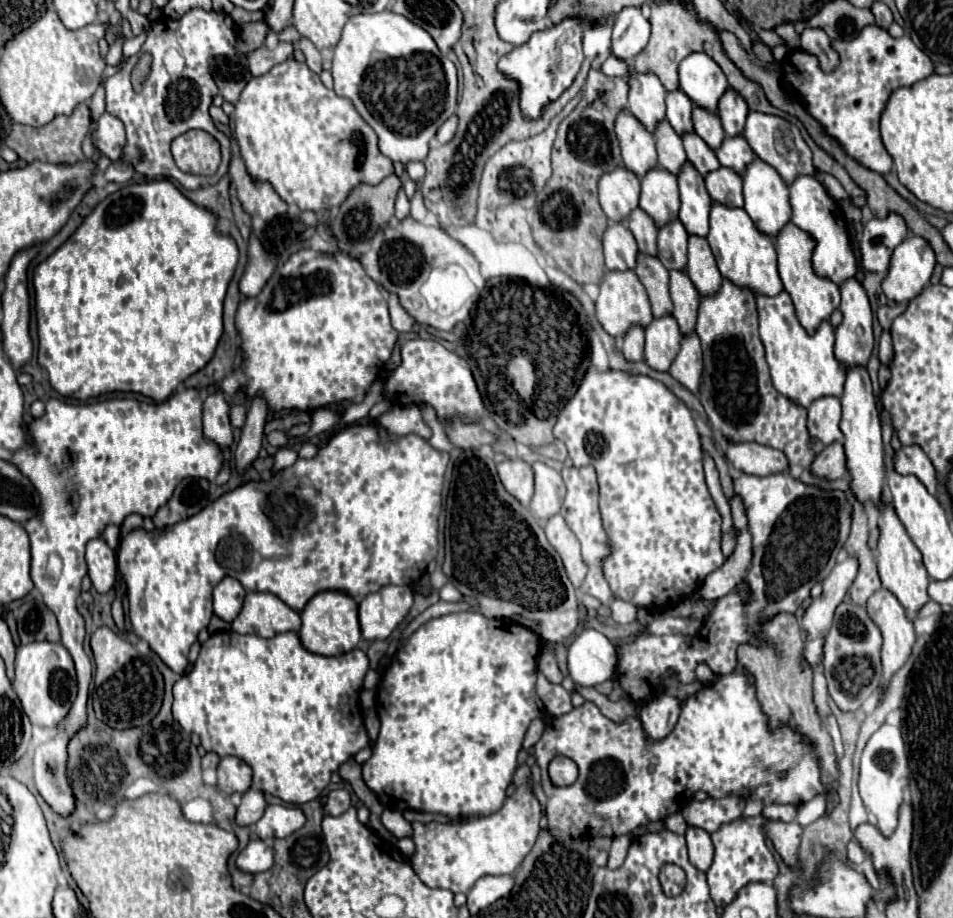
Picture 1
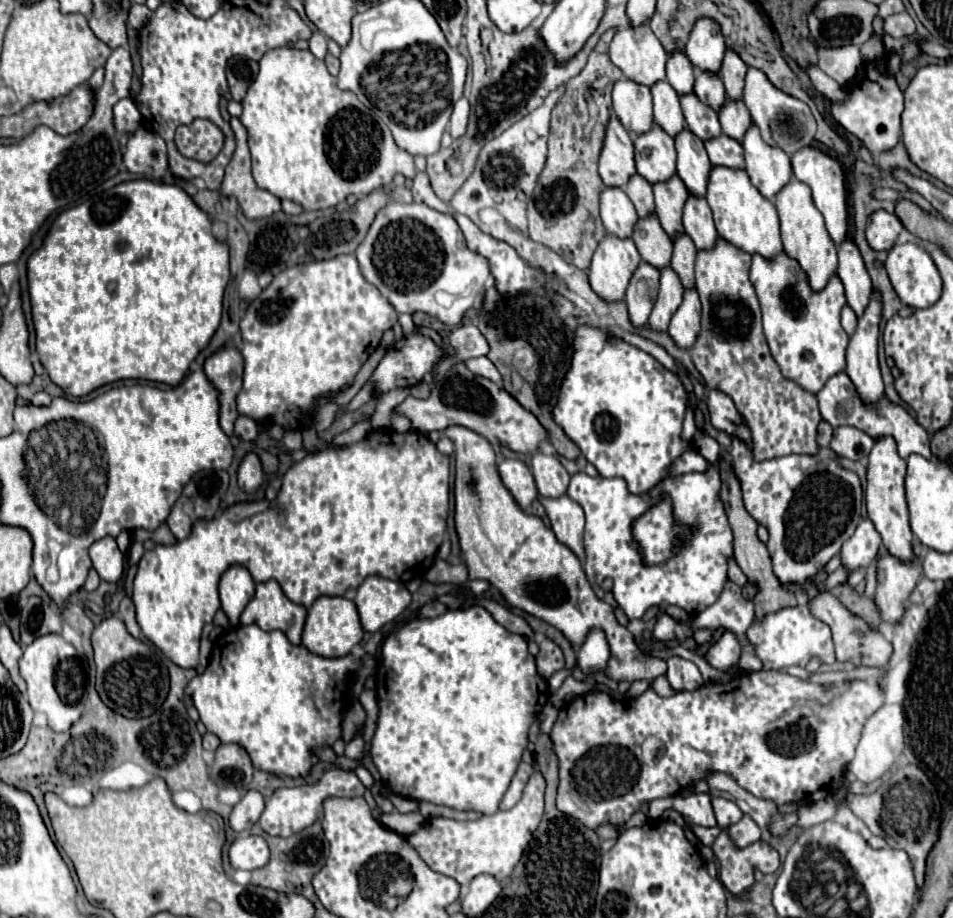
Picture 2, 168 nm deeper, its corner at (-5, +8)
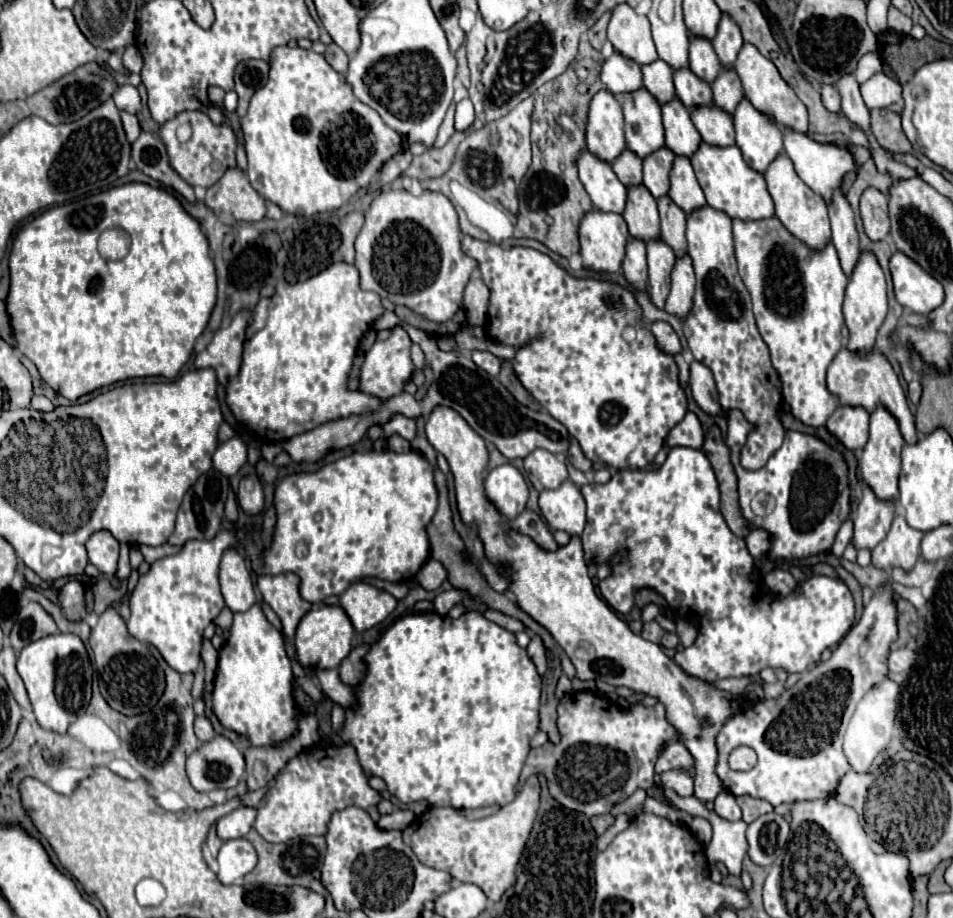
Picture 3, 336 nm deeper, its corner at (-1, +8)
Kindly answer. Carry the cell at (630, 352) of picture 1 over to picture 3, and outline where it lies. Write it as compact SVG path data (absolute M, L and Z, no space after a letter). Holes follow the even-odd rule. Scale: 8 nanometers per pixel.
M636 238L628 240L626 256L622 262L622 272L634 288L638 288L638 290L646 288L648 266L646 266L646 244L644 244L644 240L636 240Z

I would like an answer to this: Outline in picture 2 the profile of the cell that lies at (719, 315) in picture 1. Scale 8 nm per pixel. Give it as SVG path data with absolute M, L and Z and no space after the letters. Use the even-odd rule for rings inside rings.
M720 238L712 250L698 252L696 290L702 302L702 332L690 350L694 366L706 380L706 386L730 396L746 418L752 430L756 460L786 454L816 456L820 450L816 428L822 420L816 396L786 380L768 350L758 298L748 280L750 260L746 252Z

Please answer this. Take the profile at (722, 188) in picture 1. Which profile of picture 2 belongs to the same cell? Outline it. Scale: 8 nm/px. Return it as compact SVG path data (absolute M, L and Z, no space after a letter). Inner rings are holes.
M718 136L706 142L706 152L712 166L724 166L732 170L744 170L744 148L728 136Z

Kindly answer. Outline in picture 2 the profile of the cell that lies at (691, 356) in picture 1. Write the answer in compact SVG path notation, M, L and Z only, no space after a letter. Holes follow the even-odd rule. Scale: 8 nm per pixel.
M696 290L684 292L684 300L672 316L668 334L682 350L690 350L692 344L696 344L696 336L700 334L700 300Z

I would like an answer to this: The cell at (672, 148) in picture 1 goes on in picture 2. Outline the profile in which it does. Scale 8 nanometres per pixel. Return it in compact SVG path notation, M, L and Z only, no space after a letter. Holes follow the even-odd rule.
M666 80L656 82L650 90L654 98L654 122L660 124L660 128L664 128L668 136L678 136L686 128L678 94Z

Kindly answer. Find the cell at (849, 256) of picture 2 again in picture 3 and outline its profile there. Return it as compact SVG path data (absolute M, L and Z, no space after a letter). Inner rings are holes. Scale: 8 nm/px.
M836 188L836 192L832 194L832 200L828 204L828 216L832 224L832 242L838 250L842 270L846 272L846 276L850 276L860 254L860 244L854 224L854 212L840 188Z

